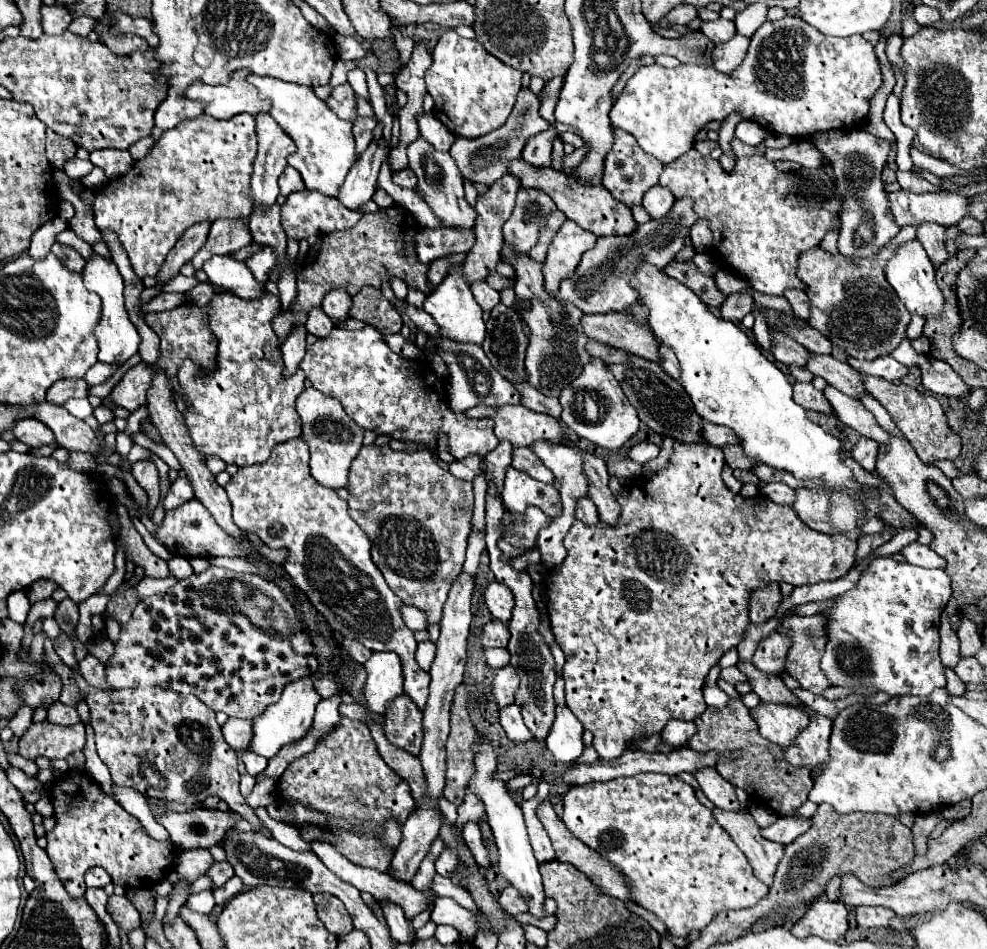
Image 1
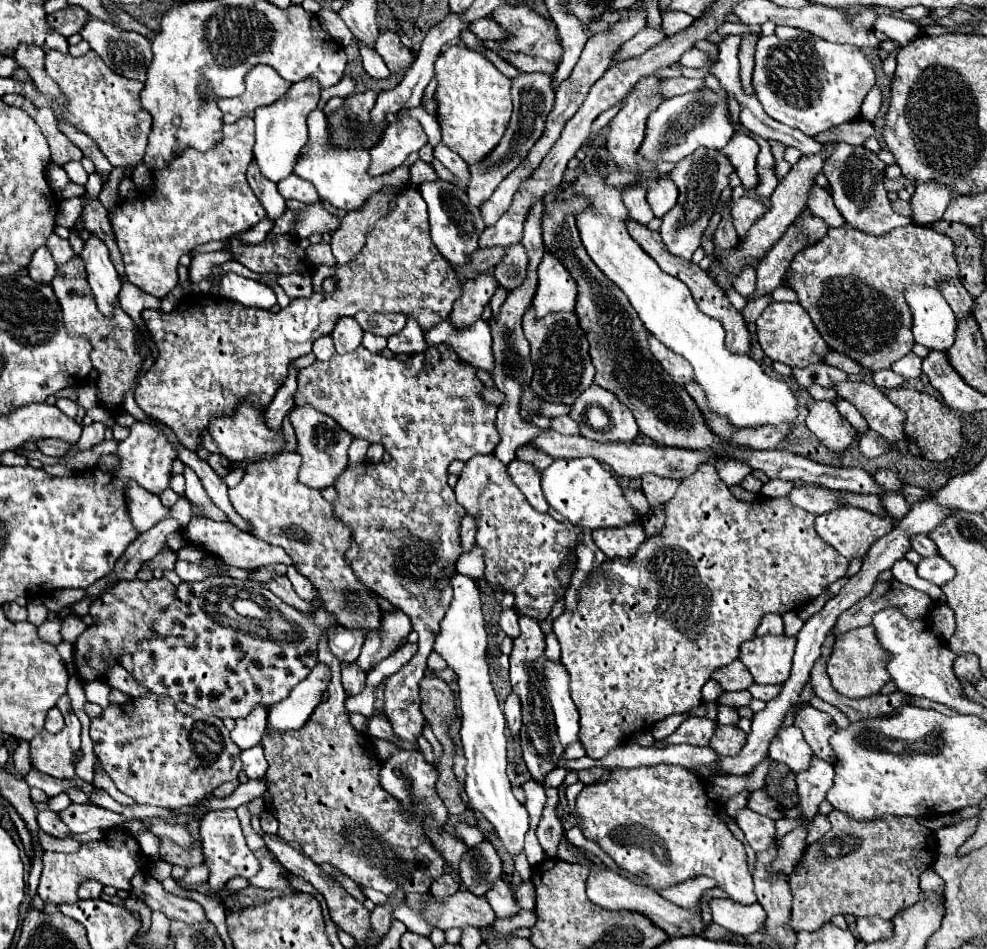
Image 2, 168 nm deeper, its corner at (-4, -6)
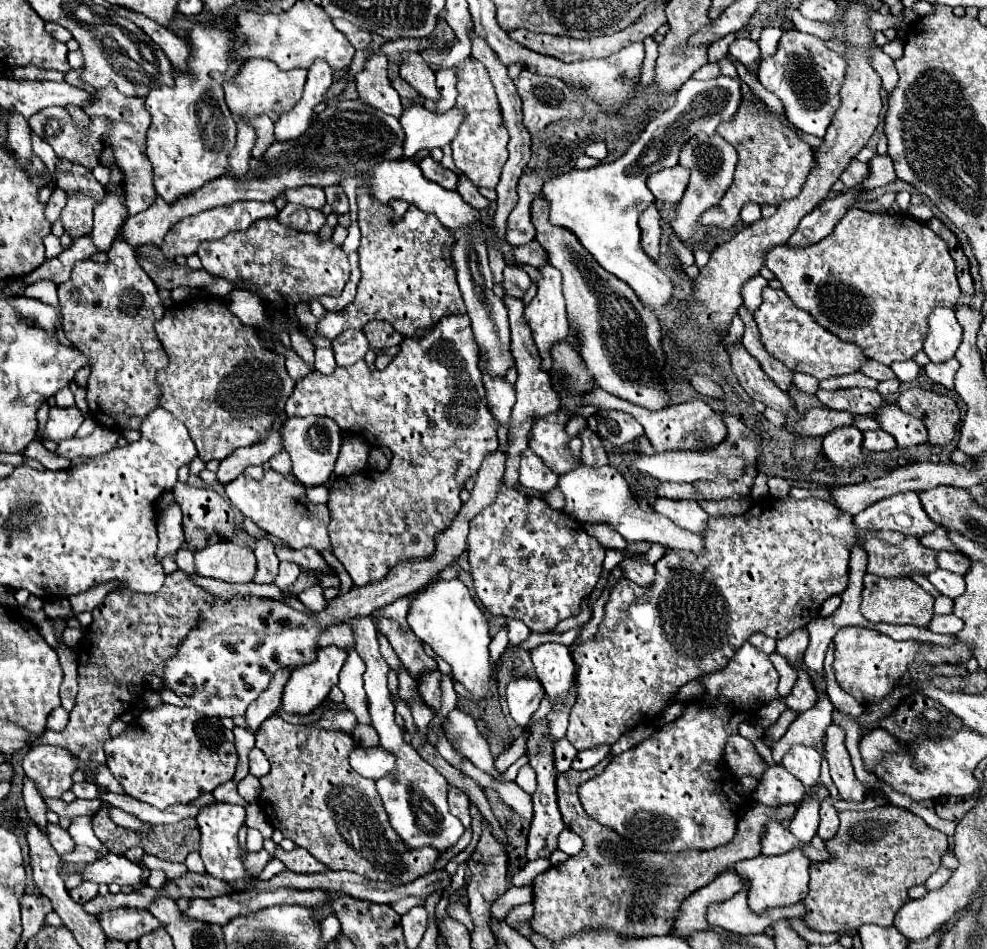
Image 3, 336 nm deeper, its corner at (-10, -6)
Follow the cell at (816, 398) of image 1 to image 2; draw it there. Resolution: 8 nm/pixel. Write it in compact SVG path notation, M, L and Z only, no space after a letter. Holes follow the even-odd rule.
M815 401L807 409L805 423L819 439L819 443L833 453L843 453L857 439L857 431L839 415L837 407L829 401Z

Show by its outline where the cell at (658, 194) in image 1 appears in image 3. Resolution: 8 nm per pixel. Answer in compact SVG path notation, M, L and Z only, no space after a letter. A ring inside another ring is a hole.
M681 165L653 173L647 179L647 187L655 195L655 199L661 199L667 203L679 203L687 189L687 183L689 183L689 171L683 169Z

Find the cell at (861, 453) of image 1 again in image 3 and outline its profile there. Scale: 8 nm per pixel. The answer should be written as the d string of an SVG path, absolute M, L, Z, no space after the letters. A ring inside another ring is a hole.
M881 429L865 431L863 435L865 435L865 439L863 439L863 447L869 449L869 451L891 451L891 449L897 447L895 439L893 439L889 433L881 431Z

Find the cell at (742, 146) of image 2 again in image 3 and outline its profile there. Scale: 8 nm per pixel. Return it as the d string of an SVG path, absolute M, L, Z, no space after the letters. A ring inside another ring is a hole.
M749 201L749 203L745 203L745 207L741 209L741 219L743 219L745 223L753 223L753 221L757 221L759 217L761 217L759 203L755 203L755 201Z

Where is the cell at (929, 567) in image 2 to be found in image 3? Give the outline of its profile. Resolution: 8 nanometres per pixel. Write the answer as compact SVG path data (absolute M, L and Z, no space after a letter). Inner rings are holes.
M935 569L935 571L931 571L931 573L927 575L927 579L937 587L937 591L939 591L941 595L947 595L947 597L951 597L951 599L963 595L963 591L965 591L965 581L963 581L963 577L957 575L957 573L951 573L951 571L947 571L947 569Z

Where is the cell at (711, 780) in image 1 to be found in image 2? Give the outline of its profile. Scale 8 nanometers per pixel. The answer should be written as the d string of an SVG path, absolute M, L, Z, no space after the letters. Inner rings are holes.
M745 807L737 813L737 825L745 833L745 839L753 851L765 851L777 843L775 821L765 815L759 815Z

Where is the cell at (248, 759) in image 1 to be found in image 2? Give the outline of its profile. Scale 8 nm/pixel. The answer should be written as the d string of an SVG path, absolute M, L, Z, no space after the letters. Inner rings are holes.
M261 745L241 751L241 761L243 761L243 773L249 779L261 779L267 771L267 761L265 761Z

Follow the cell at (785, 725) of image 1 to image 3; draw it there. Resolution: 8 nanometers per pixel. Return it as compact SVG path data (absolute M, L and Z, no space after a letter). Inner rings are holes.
M793 745L789 753L783 757L781 765L793 773L807 789L819 781L823 755L811 745Z

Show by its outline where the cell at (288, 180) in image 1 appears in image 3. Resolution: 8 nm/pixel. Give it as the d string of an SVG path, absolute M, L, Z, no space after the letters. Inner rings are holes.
M297 187L297 189L289 189L285 191L285 199L289 203L299 203L305 207L313 207L313 209L321 209L325 205L325 193L321 187Z

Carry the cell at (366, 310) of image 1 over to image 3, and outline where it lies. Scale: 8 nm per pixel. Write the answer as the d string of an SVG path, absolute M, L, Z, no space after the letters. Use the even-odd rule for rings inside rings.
M369 321L363 327L363 333L373 349L389 349L403 341L401 333L397 333L389 323L383 323L383 321Z

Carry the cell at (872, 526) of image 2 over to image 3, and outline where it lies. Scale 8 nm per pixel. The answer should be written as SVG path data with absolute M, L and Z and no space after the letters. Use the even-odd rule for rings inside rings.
M855 527L855 531L857 531L855 543L861 543L861 547L865 547L865 553L869 555L867 573L881 575L881 577L907 577L913 571L921 571L923 575L927 575L933 569L937 569L935 551L923 547L917 537L911 537L911 535L905 537L895 531L869 531L869 535L861 535L859 527Z

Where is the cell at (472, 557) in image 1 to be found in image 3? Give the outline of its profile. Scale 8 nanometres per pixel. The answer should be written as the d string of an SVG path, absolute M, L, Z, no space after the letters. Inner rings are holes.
M459 579L439 581L419 591L411 603L407 621L411 631L423 643L431 645L431 649L451 665L455 681L465 685L465 689L473 695L475 703L481 703L491 697L495 675L493 665L489 661L489 643L491 643L489 625L463 581Z

